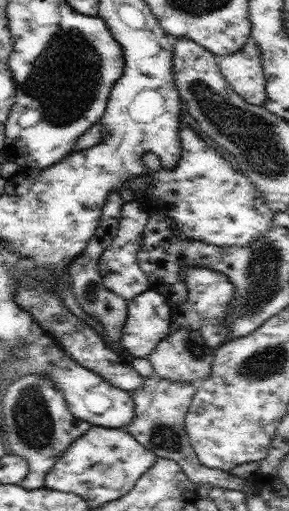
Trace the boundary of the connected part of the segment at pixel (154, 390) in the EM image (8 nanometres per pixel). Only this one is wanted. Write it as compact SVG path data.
M153 372L154 376L143 378L143 386L137 390L131 390L131 397L135 403L135 416L127 424L125 430L133 435L143 447L153 451L155 455L162 458L172 459L179 464L187 478L197 483L211 483L215 487L242 491L245 495L256 495L257 486L243 485L243 480L233 476L229 472L220 471L221 469L211 469L201 465L201 461L189 443L189 435L185 431L185 414L191 406L193 395L197 385L189 382L175 382L169 378L162 378Z

